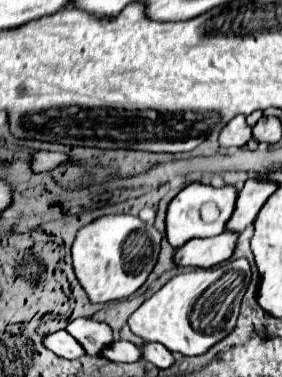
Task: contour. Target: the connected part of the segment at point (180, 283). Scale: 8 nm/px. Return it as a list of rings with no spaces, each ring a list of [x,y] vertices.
[[[237,259],[233,263],[223,263],[217,265],[213,269],[197,269],[197,271],[187,271],[187,273],[179,273],[173,279],[169,279],[157,293],[153,293],[147,301],[143,301],[143,305],[129,317],[129,327],[135,335],[139,335],[143,341],[157,341],[163,343],[169,351],[177,351],[181,355],[201,355],[205,353],[211,345],[215,345],[217,341],[221,341],[225,335],[221,335],[223,331],[201,331],[201,329],[193,329],[191,325],[191,311],[195,301],[199,299],[199,295],[211,285],[215,283],[223,273],[227,273],[229,269],[239,269],[239,275],[245,277],[243,287],[249,283],[251,279],[251,269],[249,269],[249,261],[247,259]]]

